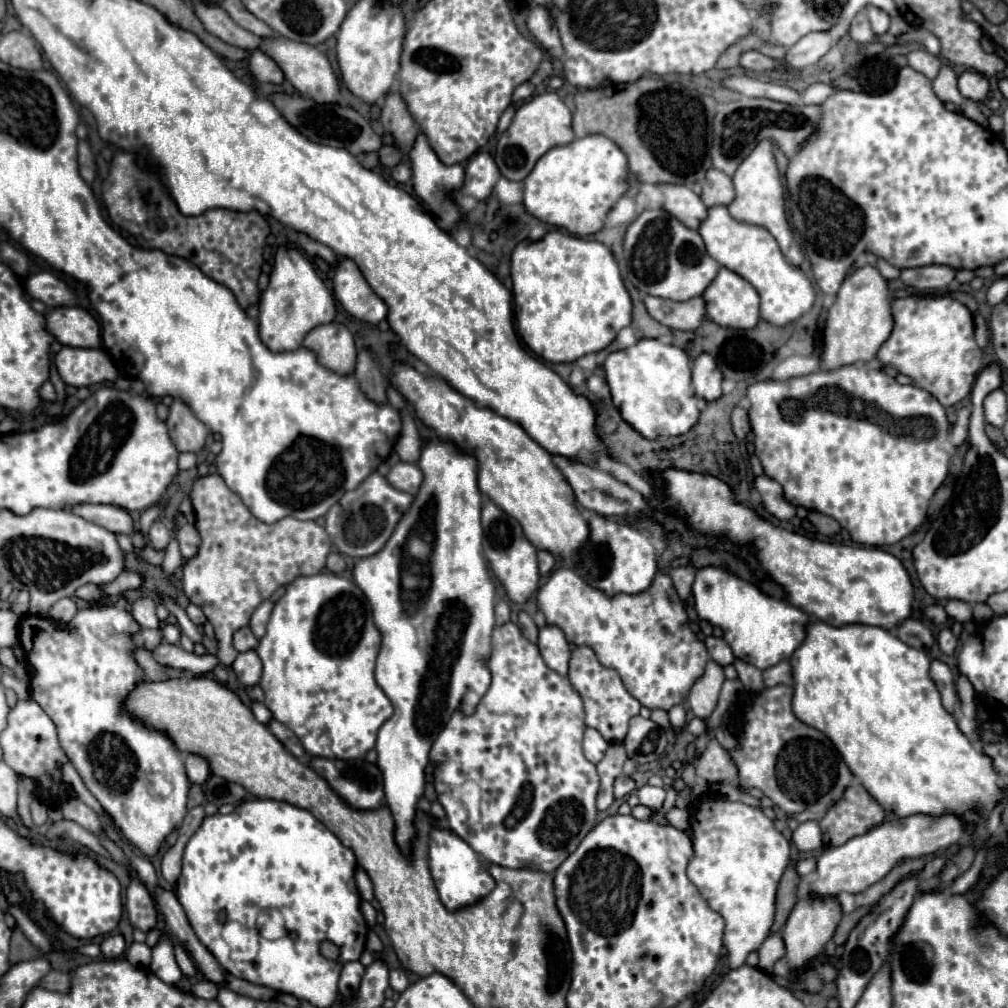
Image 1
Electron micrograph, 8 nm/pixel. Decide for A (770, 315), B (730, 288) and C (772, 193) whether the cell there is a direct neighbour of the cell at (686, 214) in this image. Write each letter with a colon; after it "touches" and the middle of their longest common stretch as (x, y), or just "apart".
A: touches (704, 219)
B: apart
C: apart

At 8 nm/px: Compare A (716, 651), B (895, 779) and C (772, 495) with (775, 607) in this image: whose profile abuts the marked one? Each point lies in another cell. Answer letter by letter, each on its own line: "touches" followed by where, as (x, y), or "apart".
A: touches (730, 646)
B: touches (802, 641)
C: apart

